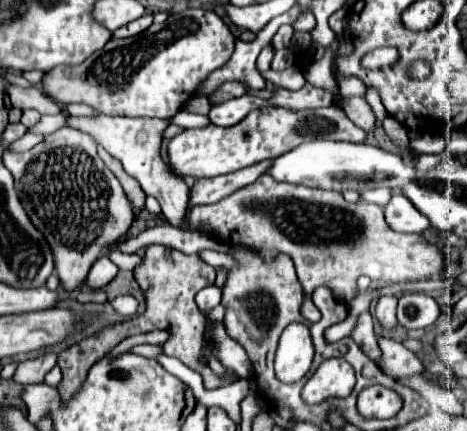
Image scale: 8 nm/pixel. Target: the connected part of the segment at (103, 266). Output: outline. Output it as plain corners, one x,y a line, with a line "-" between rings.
101,256
89,270
89,276
87,276
87,286
91,290
101,290
105,288
117,274
117,266
107,258
107,256

